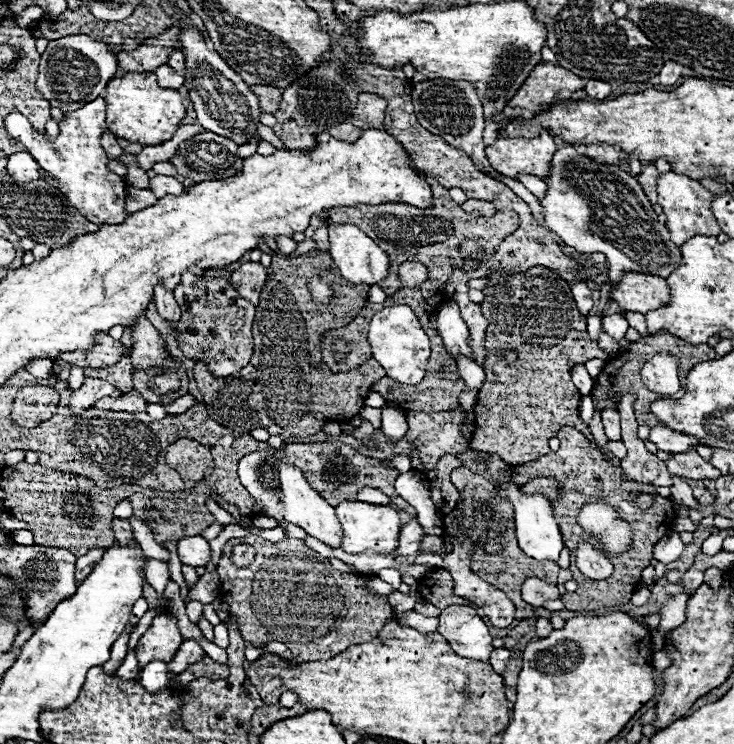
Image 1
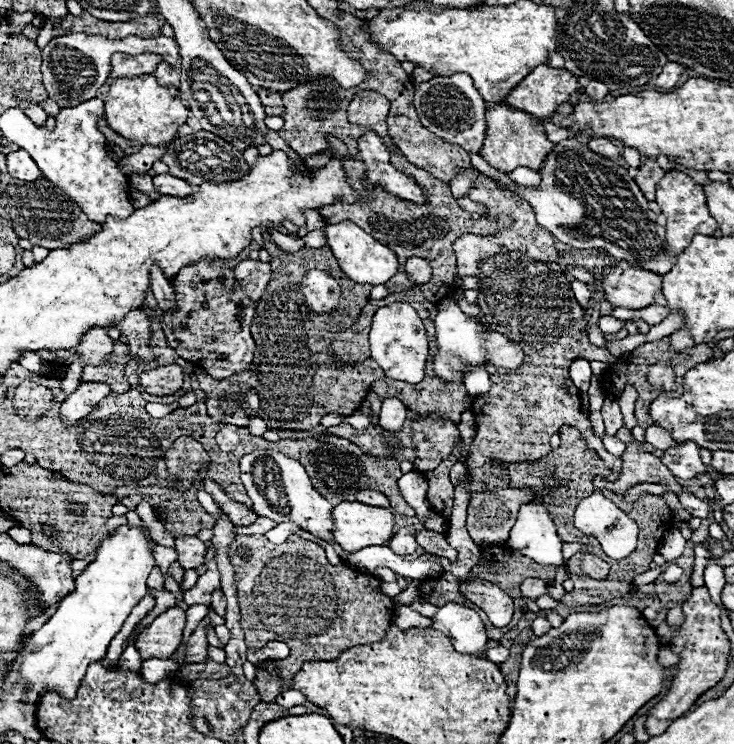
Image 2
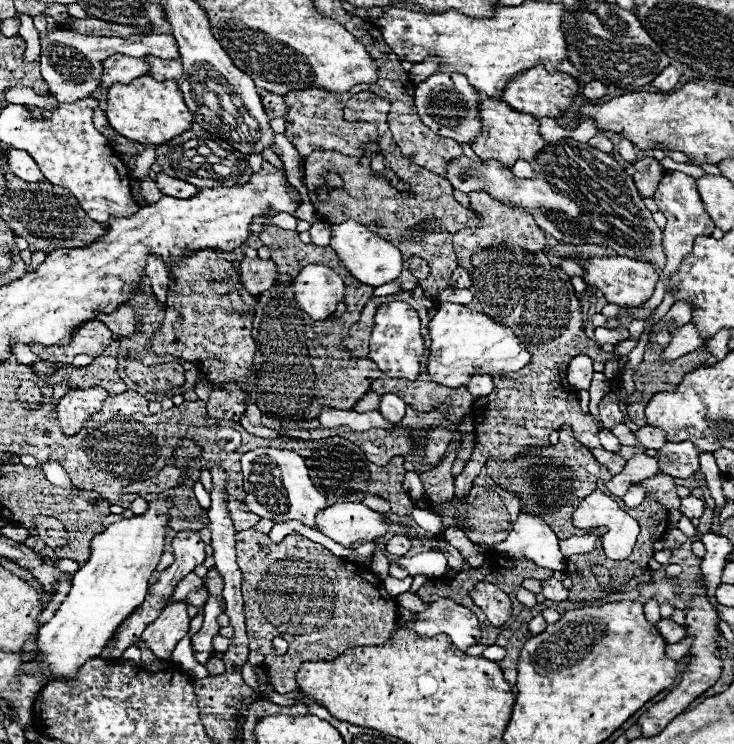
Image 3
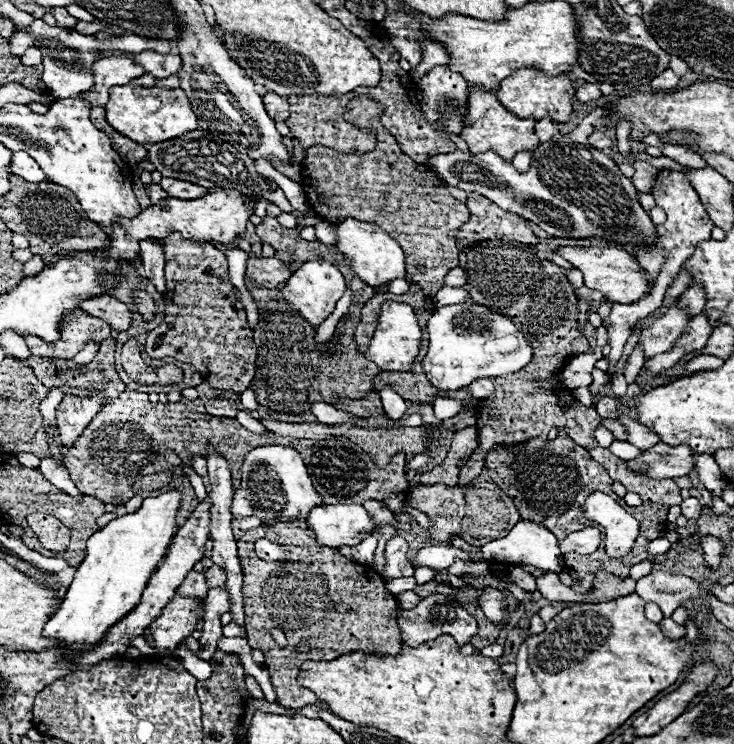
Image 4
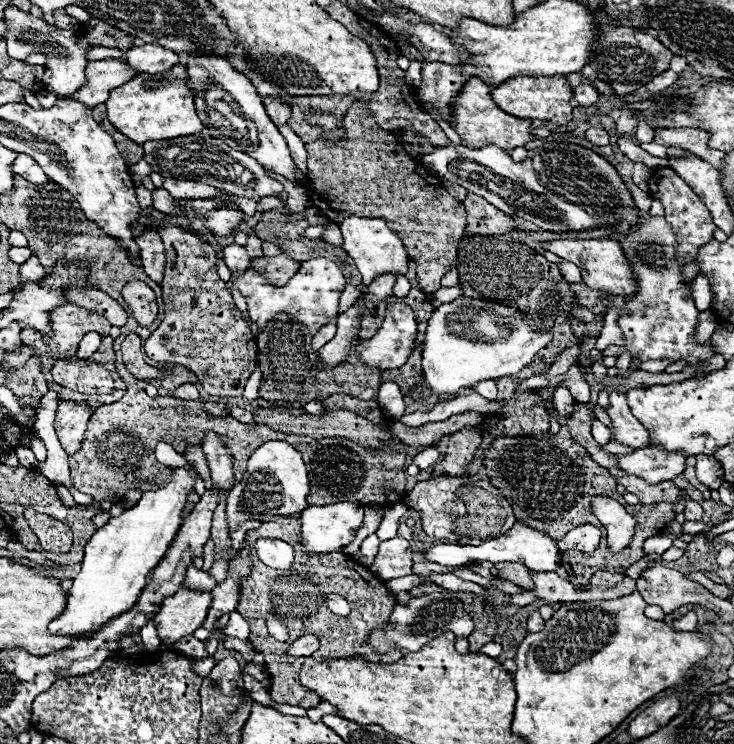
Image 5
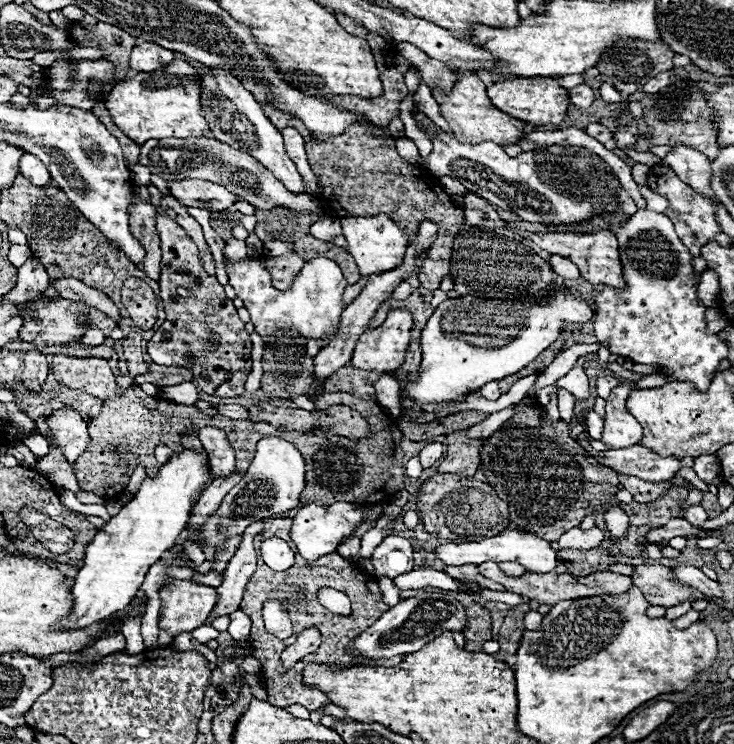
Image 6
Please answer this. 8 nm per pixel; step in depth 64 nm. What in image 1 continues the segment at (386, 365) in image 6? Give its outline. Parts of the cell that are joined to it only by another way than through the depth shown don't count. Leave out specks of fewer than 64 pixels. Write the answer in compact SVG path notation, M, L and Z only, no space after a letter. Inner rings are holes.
M398 304L380 310L372 318L372 330L368 334L368 342L372 346L372 358L378 360L384 370L390 370L392 380L402 384L418 384L424 378L426 362L430 356L430 342L410 306Z

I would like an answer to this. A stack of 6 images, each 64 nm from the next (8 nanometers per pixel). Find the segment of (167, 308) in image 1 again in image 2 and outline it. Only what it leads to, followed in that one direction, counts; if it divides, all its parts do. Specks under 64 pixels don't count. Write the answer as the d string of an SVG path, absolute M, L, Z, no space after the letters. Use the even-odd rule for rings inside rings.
M152 266L152 280L150 280L150 288L158 300L158 308L166 314L170 310L170 306L174 306L174 298L172 298L172 286L166 280L164 272L160 270L160 266Z

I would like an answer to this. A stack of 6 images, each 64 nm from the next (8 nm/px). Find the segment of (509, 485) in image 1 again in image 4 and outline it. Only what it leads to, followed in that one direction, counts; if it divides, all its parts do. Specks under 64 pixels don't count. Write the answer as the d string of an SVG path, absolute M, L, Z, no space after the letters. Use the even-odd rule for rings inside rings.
M520 520L508 536L492 540L490 544L484 544L480 548L480 554L484 560L490 562L510 562L510 564L528 564L534 566L538 570L544 572L562 572L564 570L564 560L562 560L562 552L558 550L558 540L556 536L546 530L544 526L538 526L534 522L528 520Z

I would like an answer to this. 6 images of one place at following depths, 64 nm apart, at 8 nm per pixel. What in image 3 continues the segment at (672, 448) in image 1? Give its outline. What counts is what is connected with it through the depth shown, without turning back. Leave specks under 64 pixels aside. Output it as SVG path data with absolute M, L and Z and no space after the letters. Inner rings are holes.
M642 426L634 432L636 440L644 446L644 448L654 448L658 450L664 442L666 442L666 434L662 434L662 430L656 430L652 426Z

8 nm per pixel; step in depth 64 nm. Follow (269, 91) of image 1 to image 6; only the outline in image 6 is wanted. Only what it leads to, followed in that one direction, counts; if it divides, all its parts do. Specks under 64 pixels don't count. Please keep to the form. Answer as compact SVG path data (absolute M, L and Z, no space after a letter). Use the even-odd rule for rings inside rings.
M266 106L266 108L264 108L264 114L270 118L270 122L272 122L272 124L274 124L278 130L284 130L284 128L288 126L290 114L286 114L286 112L280 112L280 110L272 108L272 106Z

